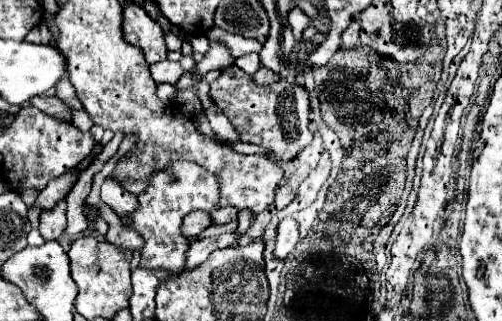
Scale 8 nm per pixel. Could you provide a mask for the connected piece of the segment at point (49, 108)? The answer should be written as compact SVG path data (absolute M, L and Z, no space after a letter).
M35 95L29 99L29 103L41 111L45 111L47 115L59 115L59 119L67 119L71 121L69 117L69 111L65 107L65 103L61 99L57 99L55 95L53 97L45 97L45 95Z

